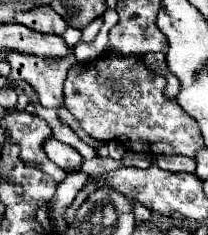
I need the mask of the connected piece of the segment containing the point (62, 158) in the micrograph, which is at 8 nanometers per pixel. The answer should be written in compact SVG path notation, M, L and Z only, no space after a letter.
M51 138L51 142L45 144L45 152L47 152L47 156L49 156L55 164L59 164L59 168L63 168L65 172L77 172L77 170L81 170L83 158L81 158L81 154L79 154L77 150L73 150L71 146L67 146L67 144L63 144L63 142Z

